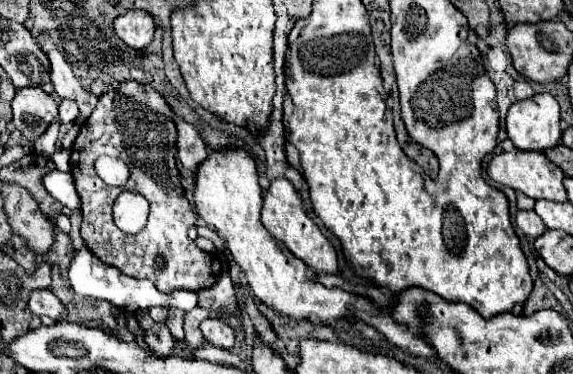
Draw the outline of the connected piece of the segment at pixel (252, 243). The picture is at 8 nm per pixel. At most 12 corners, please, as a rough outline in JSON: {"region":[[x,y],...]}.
{"region":[[245,149],[195,171],[197,215],[225,239],[269,307],[321,321],[375,307],[317,285],[261,223]]}

